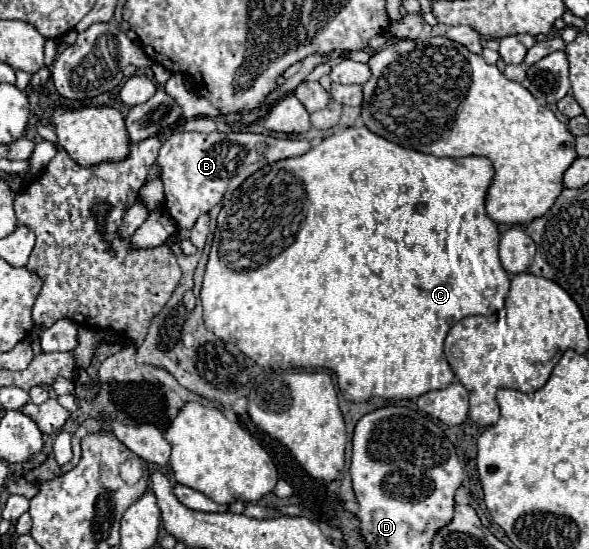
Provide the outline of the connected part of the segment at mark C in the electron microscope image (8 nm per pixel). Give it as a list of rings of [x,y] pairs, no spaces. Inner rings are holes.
[[[367,126],[345,128],[333,136],[327,136],[303,156],[285,158],[273,162],[271,166],[263,166],[251,174],[227,200],[223,200],[223,208],[217,216],[217,228],[201,286],[205,326],[217,336],[225,328],[229,336],[235,338],[237,348],[259,366],[333,370],[337,374],[341,394],[351,402],[365,402],[371,396],[381,396],[385,400],[411,400],[419,398],[423,392],[445,388],[455,376],[443,354],[447,330],[465,316],[491,316],[499,312],[509,292],[511,278],[501,266],[497,254],[499,230],[485,212],[485,196],[493,176],[493,164],[483,156],[435,158],[431,154],[393,144],[373,134]]]

